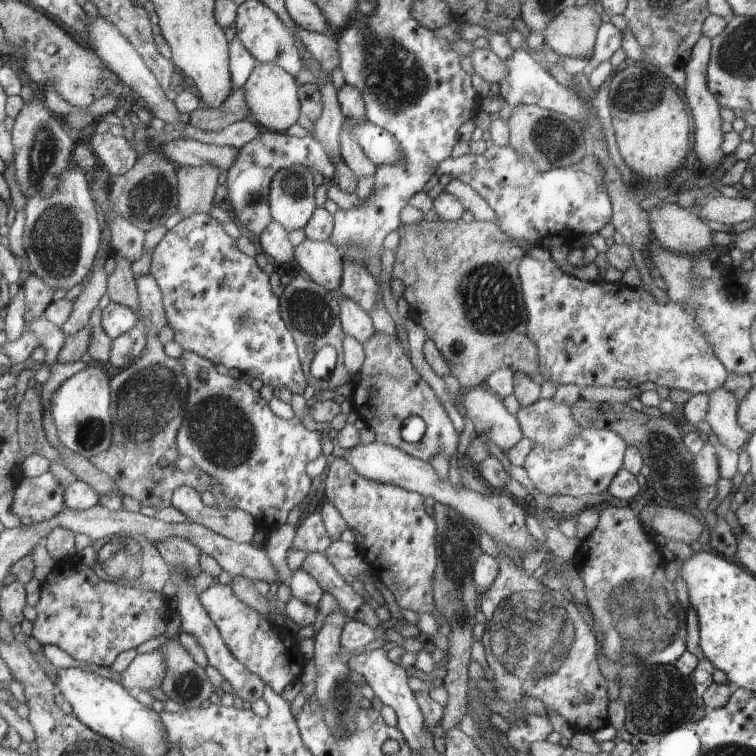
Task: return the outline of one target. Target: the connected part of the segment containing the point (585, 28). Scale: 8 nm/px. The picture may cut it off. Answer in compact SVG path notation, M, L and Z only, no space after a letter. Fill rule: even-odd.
M570 6L554 16L543 36L554 53L570 58L586 58L594 54L597 33L603 24L600 13L590 6Z

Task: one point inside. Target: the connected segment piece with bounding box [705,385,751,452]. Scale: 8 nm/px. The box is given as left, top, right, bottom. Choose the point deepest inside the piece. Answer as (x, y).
(722, 408)

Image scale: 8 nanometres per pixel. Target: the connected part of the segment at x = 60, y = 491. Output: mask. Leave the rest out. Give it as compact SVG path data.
M50 470L34 478L23 477L14 488L12 512L18 519L43 522L65 509L65 488Z

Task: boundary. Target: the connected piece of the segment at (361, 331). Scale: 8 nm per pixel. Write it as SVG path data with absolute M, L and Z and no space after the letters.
M343 296L341 301L341 320L345 334L356 338L357 342L364 344L374 334L374 326L369 313L358 302Z

